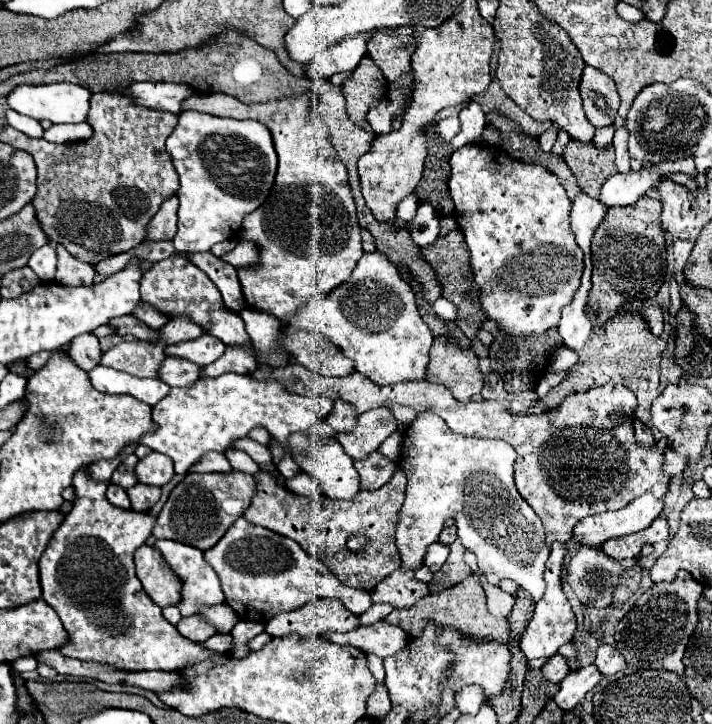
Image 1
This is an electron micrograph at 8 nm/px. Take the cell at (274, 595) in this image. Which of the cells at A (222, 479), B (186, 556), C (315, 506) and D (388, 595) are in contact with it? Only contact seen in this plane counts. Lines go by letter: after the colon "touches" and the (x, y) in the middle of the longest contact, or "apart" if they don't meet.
A: touches (224, 534)
B: touches (216, 574)
C: touches (306, 552)
D: touches (370, 597)

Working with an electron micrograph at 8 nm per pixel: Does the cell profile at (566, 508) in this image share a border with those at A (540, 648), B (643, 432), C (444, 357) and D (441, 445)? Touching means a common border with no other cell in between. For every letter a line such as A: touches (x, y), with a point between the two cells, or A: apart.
A: touches (557, 541)
B: touches (636, 439)
C: touches (448, 390)
D: touches (512, 465)

